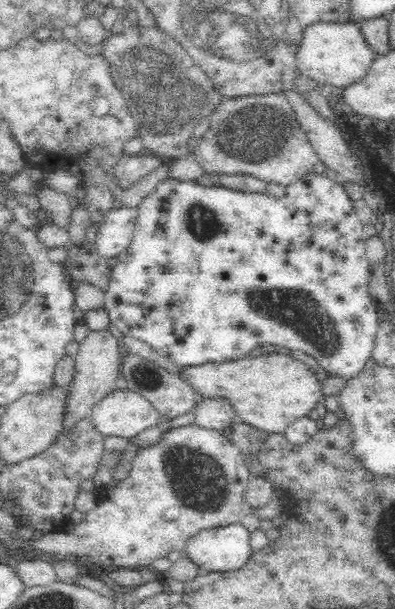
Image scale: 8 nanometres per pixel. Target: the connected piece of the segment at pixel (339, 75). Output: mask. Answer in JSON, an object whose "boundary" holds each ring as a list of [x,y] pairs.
{"boundary":[[[318,22],[306,26],[300,34],[296,52],[296,66],[300,73],[314,80],[320,87],[332,85],[345,88],[362,78],[376,54],[368,47],[360,32],[359,24],[342,22]]]}

